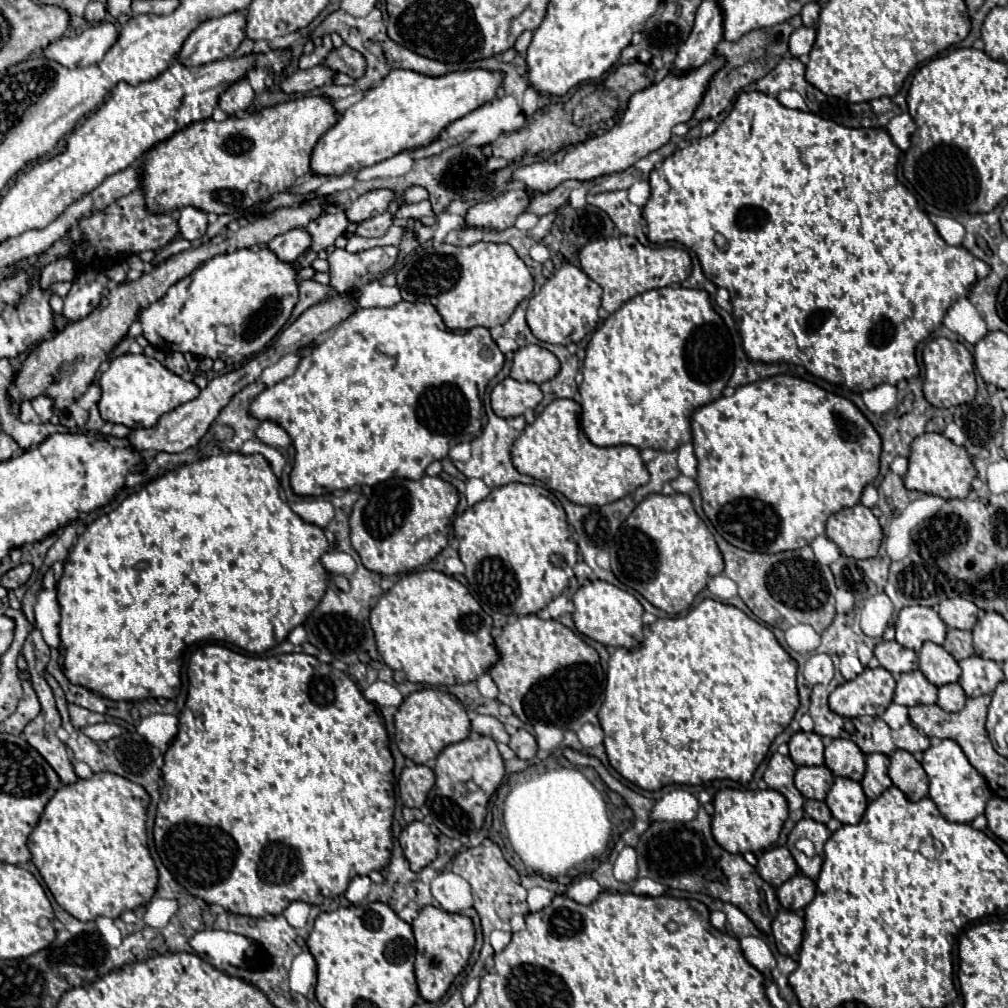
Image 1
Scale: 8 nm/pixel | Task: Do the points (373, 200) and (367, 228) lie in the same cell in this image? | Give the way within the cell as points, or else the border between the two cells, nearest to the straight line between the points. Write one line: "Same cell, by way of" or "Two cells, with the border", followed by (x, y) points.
Two cells, with the border (359, 224), (362, 221), (365, 221), (366, 219), (371, 219), (372, 217), (385, 213), (392, 203)

